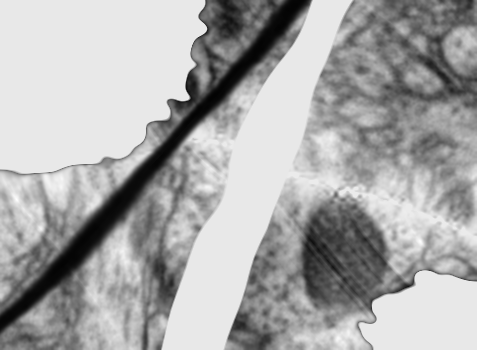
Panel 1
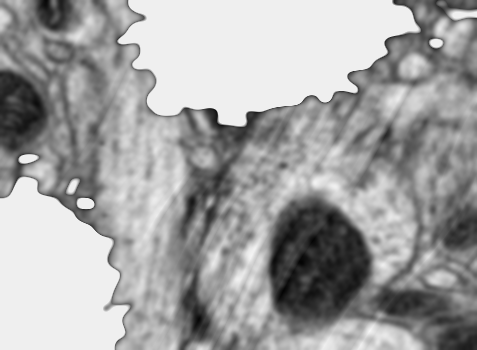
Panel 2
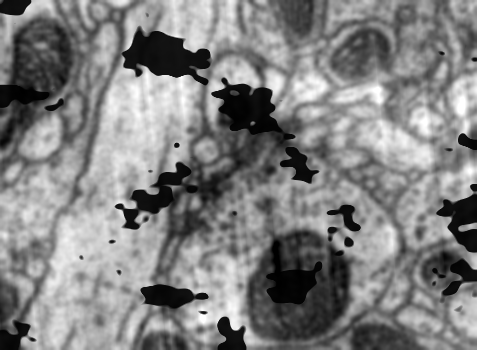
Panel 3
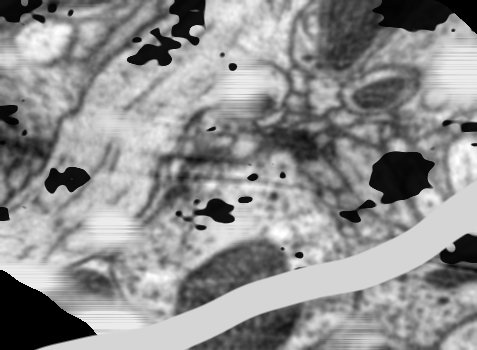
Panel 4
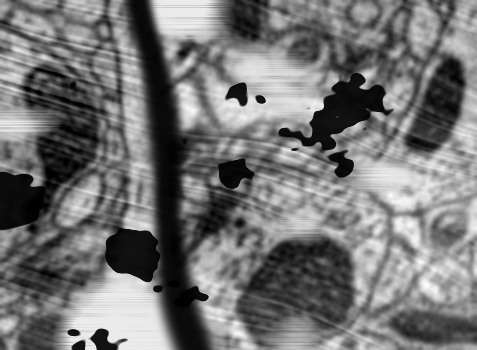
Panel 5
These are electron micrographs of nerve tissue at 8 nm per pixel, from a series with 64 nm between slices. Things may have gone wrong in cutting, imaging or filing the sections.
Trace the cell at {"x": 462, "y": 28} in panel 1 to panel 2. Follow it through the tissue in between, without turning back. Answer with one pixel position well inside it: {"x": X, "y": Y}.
{"x": 453, "y": 31}

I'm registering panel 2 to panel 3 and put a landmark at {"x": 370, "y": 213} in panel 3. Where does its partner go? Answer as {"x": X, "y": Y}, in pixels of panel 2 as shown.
{"x": 379, "y": 188}

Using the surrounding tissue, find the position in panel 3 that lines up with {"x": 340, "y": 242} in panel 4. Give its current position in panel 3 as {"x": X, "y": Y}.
{"x": 371, "y": 212}

